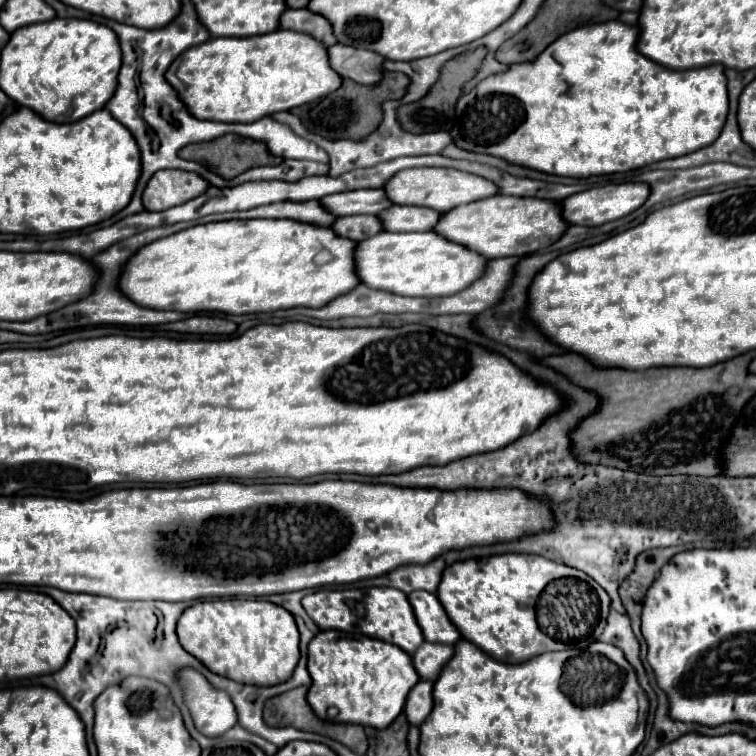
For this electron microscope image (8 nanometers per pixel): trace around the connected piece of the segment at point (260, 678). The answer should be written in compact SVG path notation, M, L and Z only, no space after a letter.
M207 600L189 606L179 622L181 646L199 658L211 672L241 684L275 686L291 678L299 662L299 632L293 616L267 600Z

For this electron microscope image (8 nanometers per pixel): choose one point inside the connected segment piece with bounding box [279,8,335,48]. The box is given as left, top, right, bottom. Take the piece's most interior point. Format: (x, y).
(316, 26)

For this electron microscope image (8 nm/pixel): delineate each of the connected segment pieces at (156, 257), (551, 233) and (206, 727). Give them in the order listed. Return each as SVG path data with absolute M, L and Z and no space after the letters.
M257 218L209 222L191 226L167 238L159 238L159 242L151 242L151 246L143 246L143 250L133 254L131 262L123 266L123 278L119 278L117 286L123 294L127 294L127 298L131 298L131 302L139 302L139 306L151 306L155 310L253 314L295 306L319 308L359 284L359 278L355 276L353 248L355 242L339 238L327 228L295 220Z
M495 196L463 204L457 206L455 210L441 214L443 218L439 218L439 226L435 226L433 232L455 244L467 246L469 250L481 254L483 258L525 256L537 252L559 240L567 228L567 222L561 218L559 204L553 200L539 200L539 198Z
M197 670L181 672L183 700L189 706L195 728L205 736L223 736L237 724L237 712L227 692L215 690Z

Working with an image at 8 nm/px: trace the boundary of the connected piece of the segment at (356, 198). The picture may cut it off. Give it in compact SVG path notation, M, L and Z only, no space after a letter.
M381 188L375 190L351 190L329 194L327 198L319 200L325 210L333 216L351 216L351 214L379 214L381 210L389 208L391 202L387 200Z

